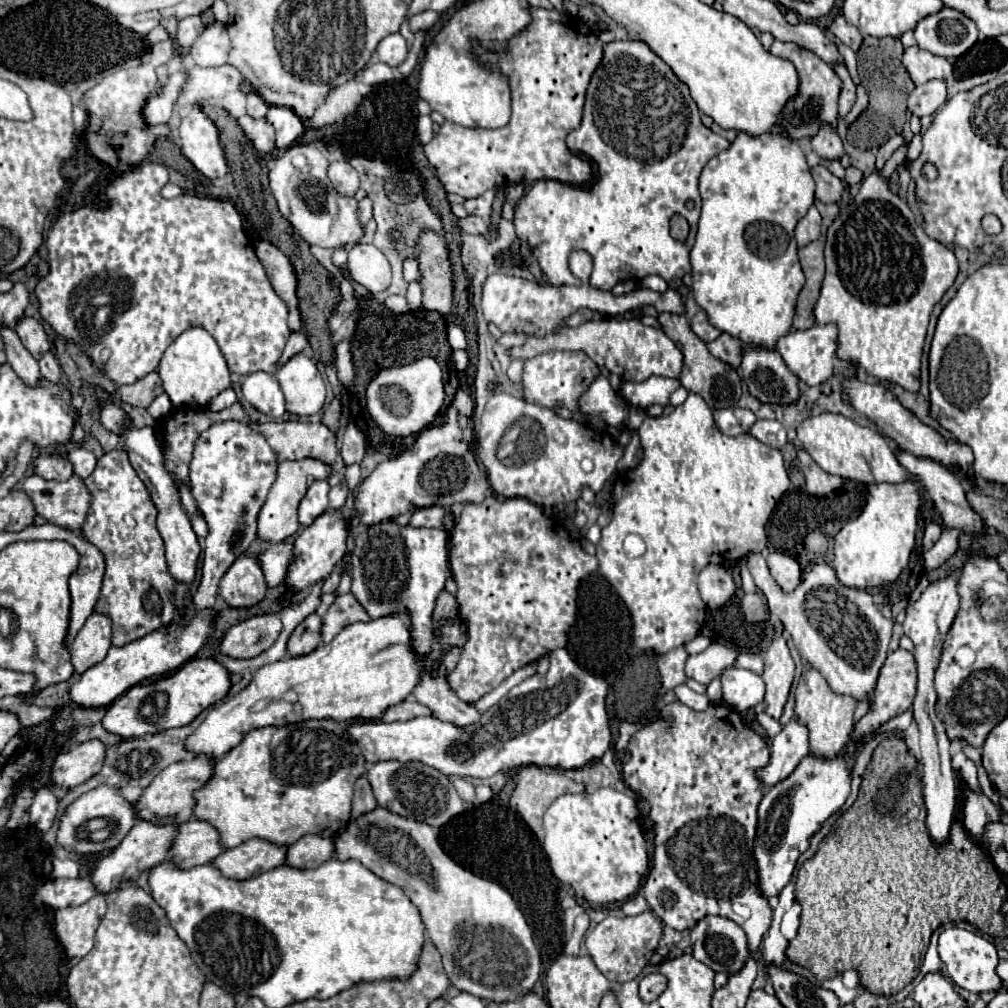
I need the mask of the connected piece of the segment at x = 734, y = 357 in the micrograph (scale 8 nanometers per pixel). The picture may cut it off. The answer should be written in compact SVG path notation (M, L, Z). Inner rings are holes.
M720 334L714 342L708 344L708 350L712 356L716 356L718 360L730 364L732 368L740 368L740 360L742 360L742 342L730 334Z

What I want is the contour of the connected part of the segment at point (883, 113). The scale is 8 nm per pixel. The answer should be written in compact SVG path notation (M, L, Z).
M864 38L864 44L858 50L858 74L862 86L870 96L868 108L858 116L858 120L848 126L848 142L856 148L878 148L890 136L900 134L906 122L906 100L914 90L906 68L902 68L904 46L900 38Z

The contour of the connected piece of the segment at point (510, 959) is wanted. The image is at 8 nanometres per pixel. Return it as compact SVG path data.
M378 806L358 820L348 822L346 828L342 828L334 838L334 844L338 860L358 860L378 878L402 888L406 896L410 896L412 904L422 916L426 934L442 956L450 982L460 992L468 992L488 1002L506 1002L524 992L530 992L540 980L540 954L532 942L532 930L526 924L524 914L520 912L514 898L500 884L474 876L472 872L458 866L440 848L438 838L428 824L396 816Z

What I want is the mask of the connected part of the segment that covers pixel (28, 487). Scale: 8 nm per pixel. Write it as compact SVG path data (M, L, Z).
M32 474L24 482L24 492L32 498L40 516L72 532L84 524L90 512L90 490L76 474L64 482L48 482Z

